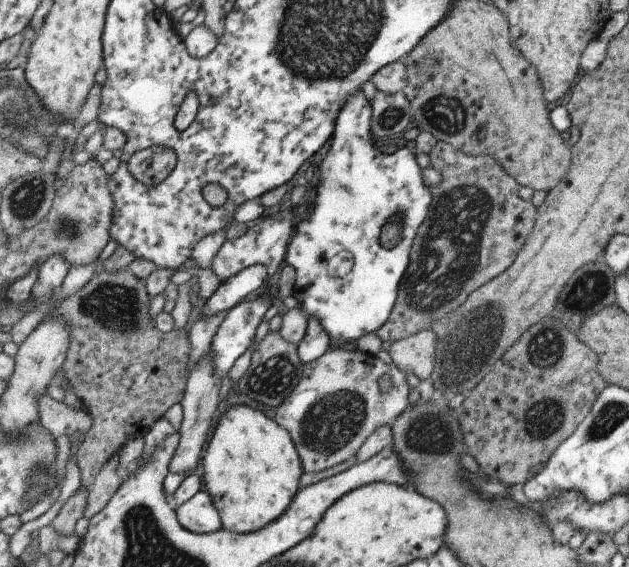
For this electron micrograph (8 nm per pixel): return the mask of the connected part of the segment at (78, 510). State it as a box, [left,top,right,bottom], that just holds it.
[51,488,90,536]

